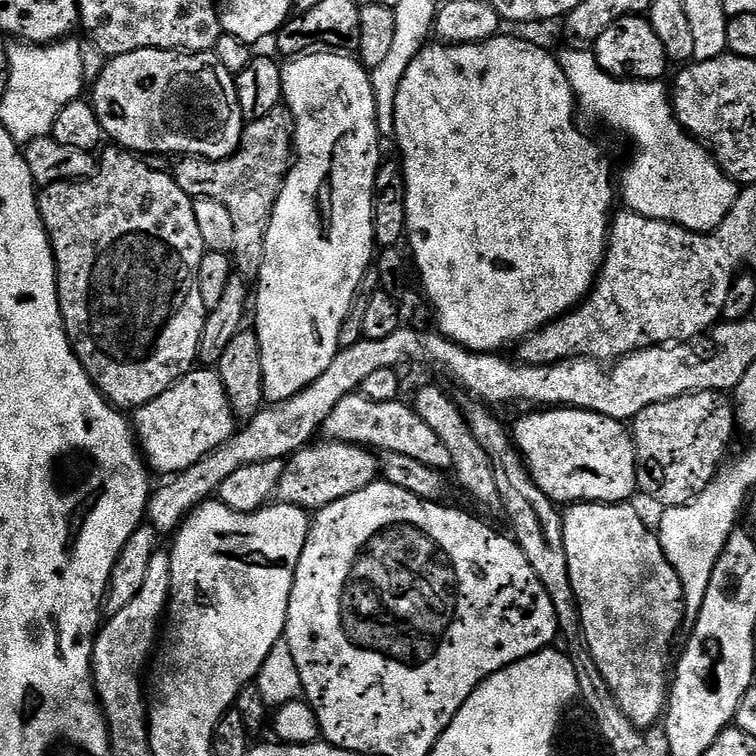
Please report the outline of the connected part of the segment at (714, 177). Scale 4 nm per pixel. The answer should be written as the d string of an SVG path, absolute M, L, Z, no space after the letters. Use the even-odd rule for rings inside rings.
M576 46L580 48L572 48L569 50L565 56L561 55L559 57L560 66L564 69L566 78L570 82L572 87L572 94L576 97L576 103L581 109L584 108L593 116L596 120L601 120L608 128L613 128L616 132L621 132L624 136L629 136L632 139L632 144L636 147L636 153L632 156L632 165L624 172L624 177L619 177L618 188L622 193L622 200L625 200L627 207L631 211L642 214L646 218L651 220L666 220L669 224L677 224L680 228L686 228L690 232L703 232L705 234L712 232L715 228L724 221L726 214L734 206L736 197L738 195L738 184L737 181L733 180L731 176L727 176L724 173L723 168L720 167L715 156L712 155L711 151L701 141L697 140L696 137L688 135L685 132L684 127L676 120L676 113L672 110L672 97L670 95L669 89L667 87L663 88L665 85L659 80L619 80L616 76L611 76L606 74L606 70L602 70L602 66L598 66L596 61L595 51L586 49L584 46Z

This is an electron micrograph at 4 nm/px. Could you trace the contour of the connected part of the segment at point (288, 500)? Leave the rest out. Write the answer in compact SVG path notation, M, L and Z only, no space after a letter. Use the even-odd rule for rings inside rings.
M313 442L287 457L284 473L276 487L275 499L279 503L319 510L330 506L330 502L338 502L338 498L346 498L346 494L358 494L358 490L377 483L378 460L371 451L358 444L320 443Z

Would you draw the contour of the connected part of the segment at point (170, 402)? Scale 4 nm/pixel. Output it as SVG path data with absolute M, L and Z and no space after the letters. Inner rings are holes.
M208 366L188 372L170 390L134 412L134 435L147 467L153 473L161 472L164 478L194 466L194 462L226 443L237 428L238 421L230 410L220 373Z

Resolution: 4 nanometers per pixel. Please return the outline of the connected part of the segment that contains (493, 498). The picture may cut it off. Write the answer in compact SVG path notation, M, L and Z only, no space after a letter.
M428 384L425 388L420 388L416 392L416 401L414 401L416 413L434 430L434 434L450 450L452 459L452 468L456 472L456 480L477 500L480 504L492 508L500 504L498 488L495 486L494 474L492 473L490 456L486 450L478 444L474 434L471 433L470 426L466 422L462 408L459 408L446 393L434 385Z

